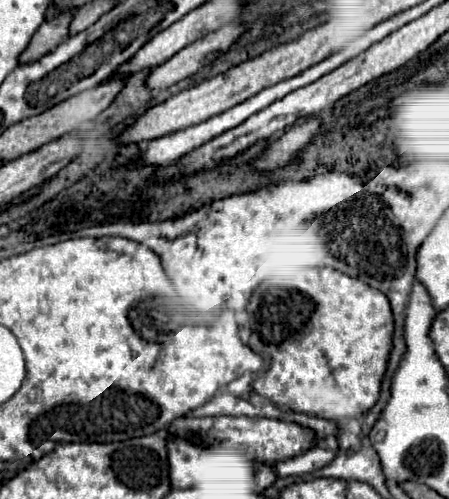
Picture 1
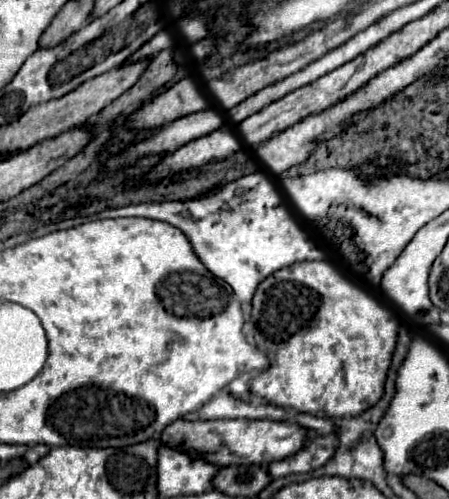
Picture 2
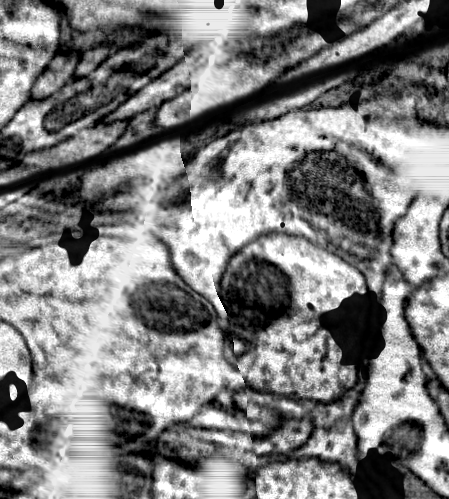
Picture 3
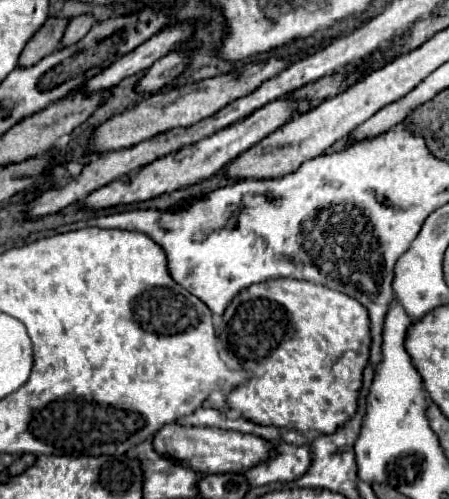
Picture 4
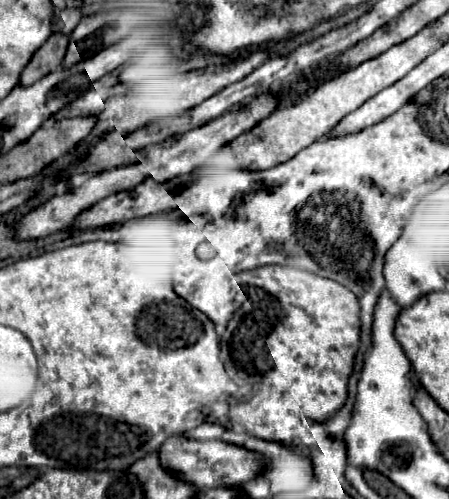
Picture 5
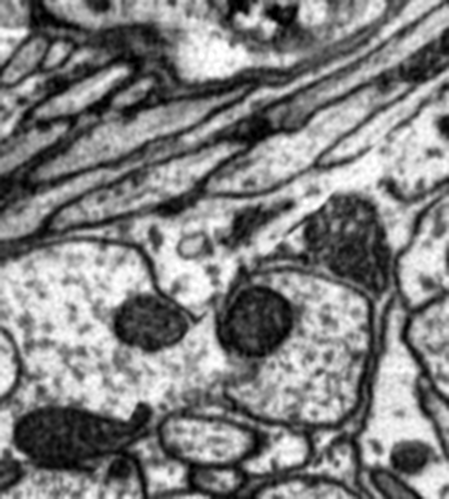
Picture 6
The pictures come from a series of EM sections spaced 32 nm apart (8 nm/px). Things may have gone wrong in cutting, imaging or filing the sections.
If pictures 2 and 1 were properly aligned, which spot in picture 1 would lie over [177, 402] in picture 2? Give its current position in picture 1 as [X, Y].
[180, 399]

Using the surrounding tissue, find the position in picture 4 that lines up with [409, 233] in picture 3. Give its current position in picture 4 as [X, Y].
[415, 266]

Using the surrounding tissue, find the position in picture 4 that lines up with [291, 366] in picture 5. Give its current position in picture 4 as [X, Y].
[297, 379]

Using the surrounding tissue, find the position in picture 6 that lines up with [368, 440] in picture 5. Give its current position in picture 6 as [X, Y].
[383, 444]

